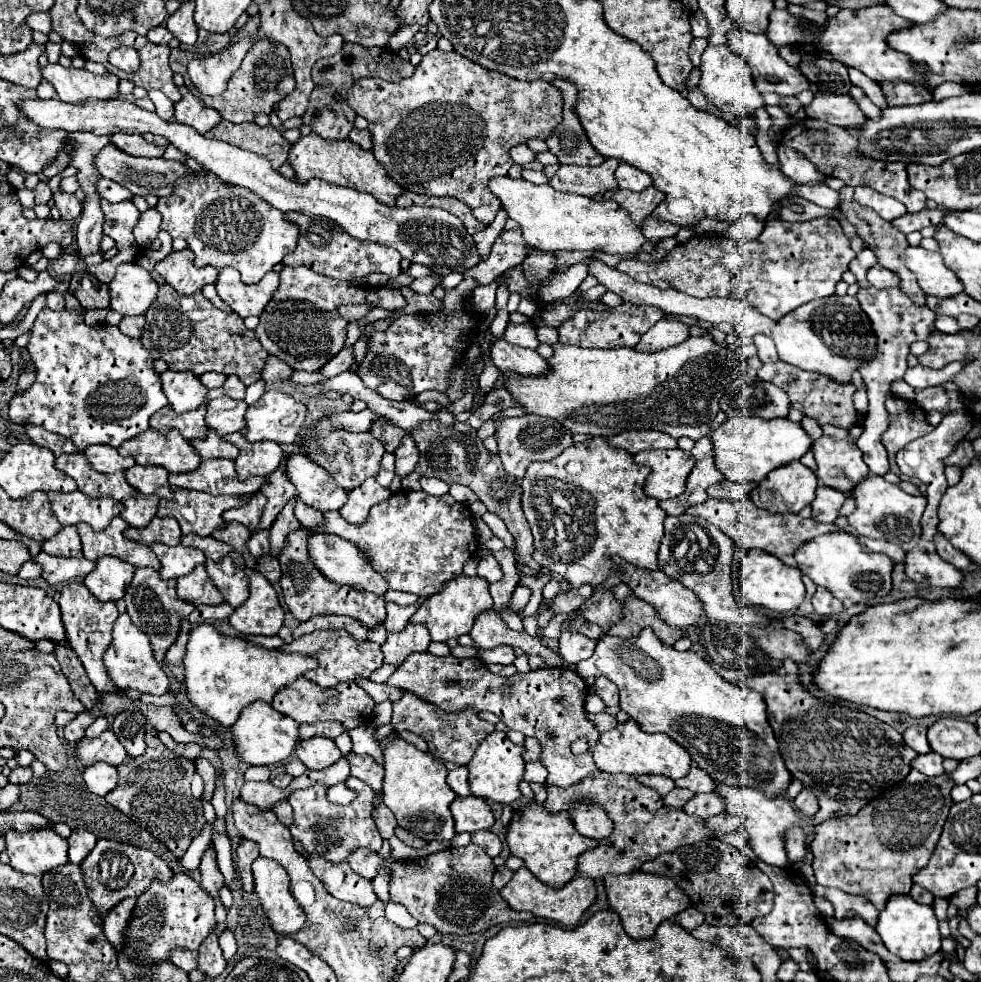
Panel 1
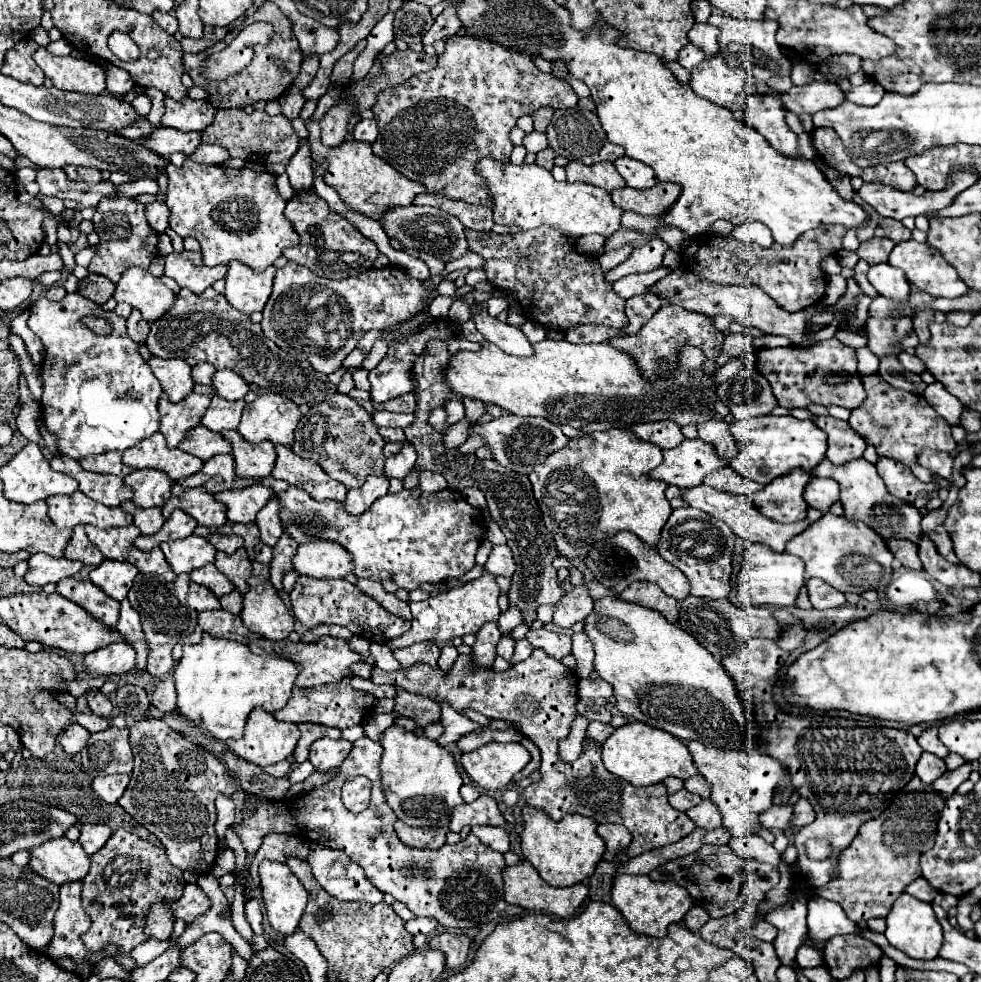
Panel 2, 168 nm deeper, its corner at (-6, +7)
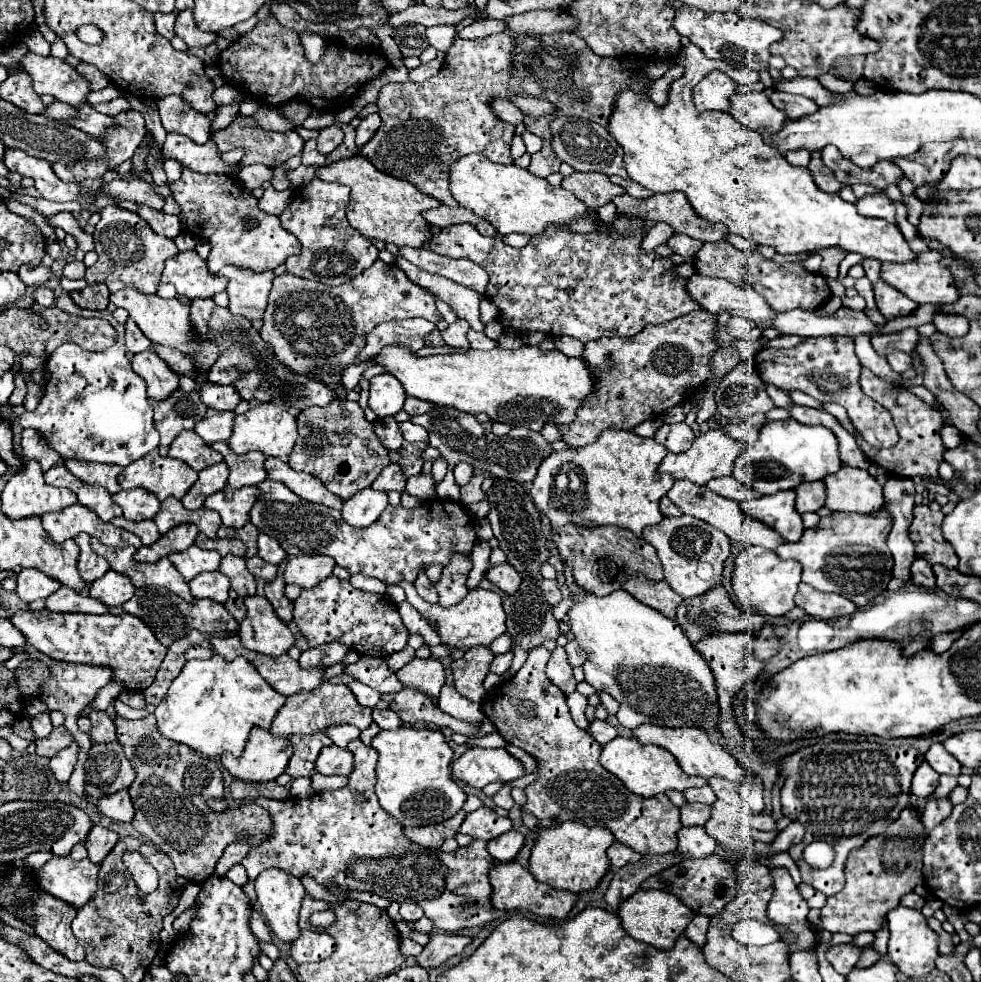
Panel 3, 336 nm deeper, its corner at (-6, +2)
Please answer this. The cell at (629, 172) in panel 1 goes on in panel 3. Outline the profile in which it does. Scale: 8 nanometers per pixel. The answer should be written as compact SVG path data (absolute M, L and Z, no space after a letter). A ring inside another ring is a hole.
M627 181L627 195L631 195L631 197L649 197L649 195L653 195L653 191L649 191L649 189L645 189L643 185L639 185L637 181Z

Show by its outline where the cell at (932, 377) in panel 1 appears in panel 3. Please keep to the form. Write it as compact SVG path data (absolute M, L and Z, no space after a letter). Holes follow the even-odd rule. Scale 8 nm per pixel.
M891 353L887 357L887 361L889 361L891 369L897 373L905 373L907 369L911 369L911 357L907 353Z

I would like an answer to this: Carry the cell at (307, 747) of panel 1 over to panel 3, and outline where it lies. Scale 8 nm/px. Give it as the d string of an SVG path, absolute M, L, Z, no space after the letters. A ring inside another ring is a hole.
M337 745L325 747L321 749L315 767L321 775L349 775L353 771L353 753Z

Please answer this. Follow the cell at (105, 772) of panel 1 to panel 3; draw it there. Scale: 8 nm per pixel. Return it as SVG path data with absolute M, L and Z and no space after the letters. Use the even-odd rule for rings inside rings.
M123 789L121 793L113 793L113 797L101 797L99 801L93 801L93 797L89 797L89 793L85 793L85 799L89 803L93 803L103 815L107 815L115 821L129 823L133 819L133 805L131 805L127 789Z

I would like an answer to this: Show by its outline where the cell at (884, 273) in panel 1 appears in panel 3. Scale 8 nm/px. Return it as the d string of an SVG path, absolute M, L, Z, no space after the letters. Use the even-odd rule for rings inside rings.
M885 281L873 283L873 291L877 307L885 315L885 319L909 315L917 307L917 303L909 301L909 297L905 297L903 293L897 293L897 289L893 289L891 285L885 285Z

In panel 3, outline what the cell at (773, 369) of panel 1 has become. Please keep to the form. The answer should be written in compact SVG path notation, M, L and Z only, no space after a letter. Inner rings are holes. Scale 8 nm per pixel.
M811 337L793 349L763 349L755 361L757 373L765 383L781 391L803 391L821 403L839 403L847 409L851 423L861 431L863 439L873 447L893 447L899 441L891 413L865 397L859 387L861 365L853 353L851 337Z

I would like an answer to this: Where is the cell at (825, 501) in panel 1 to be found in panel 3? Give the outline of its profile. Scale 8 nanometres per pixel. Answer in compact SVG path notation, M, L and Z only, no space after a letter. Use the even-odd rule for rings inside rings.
M813 481L809 485L799 485L795 489L797 493L797 503L795 509L799 513L807 513L807 511L819 511L825 505L825 483L823 481Z

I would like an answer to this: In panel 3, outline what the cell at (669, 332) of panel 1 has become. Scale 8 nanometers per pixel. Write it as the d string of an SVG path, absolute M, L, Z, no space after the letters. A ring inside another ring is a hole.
M695 311L681 315L673 321L661 323L661 325L647 325L641 333L633 337L601 337L597 341L589 341L583 351L583 359L593 371L593 377L597 379L597 389L593 395L589 395L583 401L583 407L577 411L577 419L569 425L559 425L563 441L569 443L569 447L577 449L587 443L593 443L605 429L631 429L647 419L659 417L653 413L663 413L679 403L685 403L691 399L691 393L707 383L713 377L713 353L719 349L719 345L713 339L713 331L717 325L717 315Z

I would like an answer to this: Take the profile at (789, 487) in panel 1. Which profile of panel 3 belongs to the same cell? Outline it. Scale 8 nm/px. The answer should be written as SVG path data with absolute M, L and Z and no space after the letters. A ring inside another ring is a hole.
M795 491L757 497L741 503L741 509L747 513L747 517L777 529L785 541L799 541L801 533L805 531L801 515L795 509Z

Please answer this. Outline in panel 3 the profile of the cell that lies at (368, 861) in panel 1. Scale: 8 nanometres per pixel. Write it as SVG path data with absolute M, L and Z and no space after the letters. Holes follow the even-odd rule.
M359 739L351 741L347 749L355 755L355 769L349 775L347 785L337 791L317 793L309 799L291 797L285 801L265 797L259 797L255 801L209 801L209 807L215 811L247 803L257 803L269 811L273 821L269 839L261 841L259 845L241 841L249 847L247 857L241 861L241 865L247 869L247 875L251 879L257 879L263 869L279 867L287 873L293 873L295 877L309 873L321 885L333 881L349 889L373 891L389 901L417 903L423 909L425 917L431 919L437 929L447 933L481 927L503 917L505 911L497 911L491 905L493 889L489 883L489 869L495 861L487 853L485 841L475 839L471 845L459 847L455 853L433 851L411 843L401 833L399 821L383 811L377 803L377 795L373 791L377 783L377 751ZM355 791L365 793L367 801L363 805L355 805Z

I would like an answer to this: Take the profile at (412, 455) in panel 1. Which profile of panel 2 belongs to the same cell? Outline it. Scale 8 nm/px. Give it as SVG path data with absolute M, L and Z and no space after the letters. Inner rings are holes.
M407 444L399 454L395 454L395 456L391 456L391 458L385 460L383 474L387 478L399 478L399 480L403 480L411 472L415 460L417 460L417 452L411 448L411 444Z

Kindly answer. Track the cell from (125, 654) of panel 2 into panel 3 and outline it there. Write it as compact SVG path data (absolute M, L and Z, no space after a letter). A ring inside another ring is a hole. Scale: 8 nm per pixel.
M59 663L57 667L51 669L51 679L41 687L41 699L47 703L47 707L49 707L51 711L57 709L57 711L61 711L61 713L65 715L65 723L63 723L63 725L67 727L67 731L73 735L73 739L75 739L75 741L79 743L79 747L81 747L79 761L77 761L75 771L73 771L73 775L71 775L71 779L69 779L71 791L75 791L75 793L81 795L81 797L83 797L83 793L85 793L85 787L83 787L83 781L85 781L83 763L85 763L87 751L89 751L89 747L91 747L91 737L89 737L87 733L81 733L81 731L77 729L77 717L79 717L79 711L81 711L85 705L89 705L89 703L95 699L97 691L99 691L101 687L105 687L111 679L113 679L113 669L109 669L109 667Z

